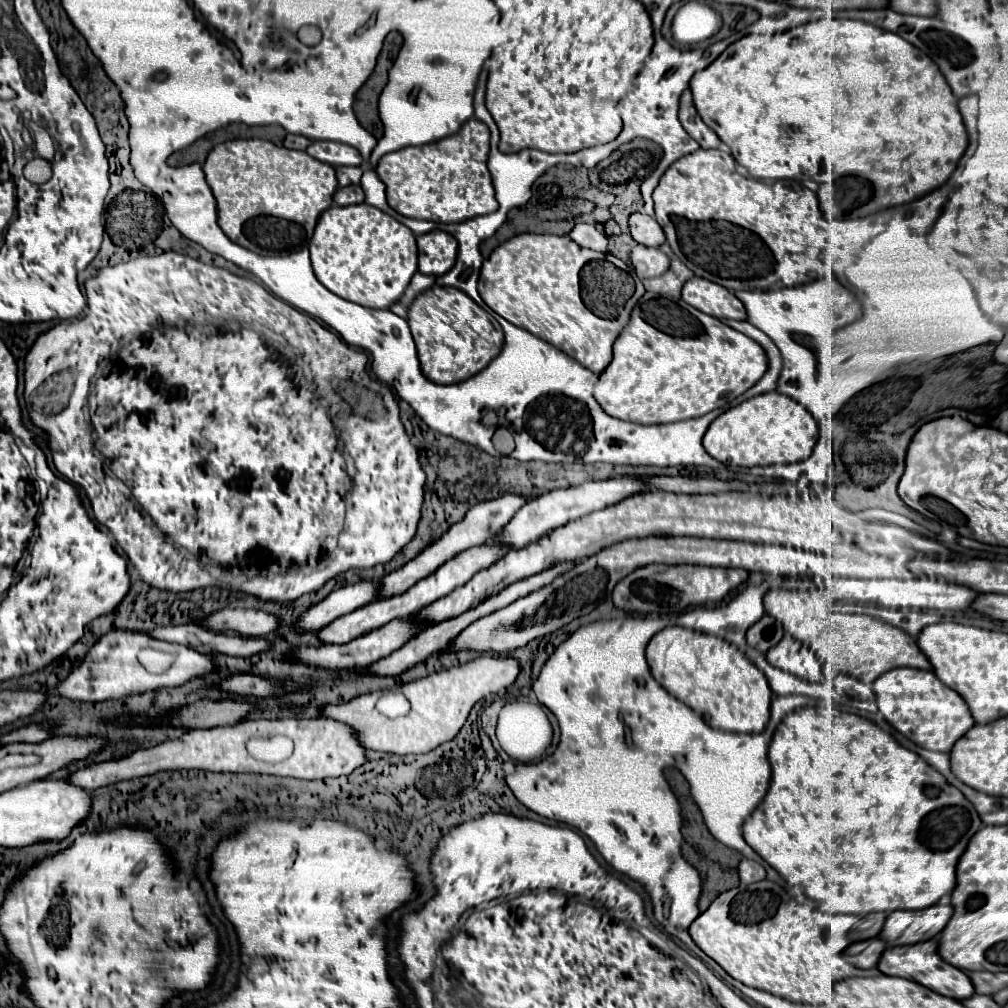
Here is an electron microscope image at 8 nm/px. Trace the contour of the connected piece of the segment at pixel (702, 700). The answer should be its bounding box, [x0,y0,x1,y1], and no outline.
[647,626,773,732]

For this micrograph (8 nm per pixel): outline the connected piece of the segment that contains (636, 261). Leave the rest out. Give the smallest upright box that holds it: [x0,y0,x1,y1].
[631,244,669,280]

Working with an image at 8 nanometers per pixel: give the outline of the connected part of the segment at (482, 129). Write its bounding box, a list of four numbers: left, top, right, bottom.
[377,118,497,222]

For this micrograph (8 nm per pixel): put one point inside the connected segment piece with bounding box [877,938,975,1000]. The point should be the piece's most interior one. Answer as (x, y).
(921, 963)

